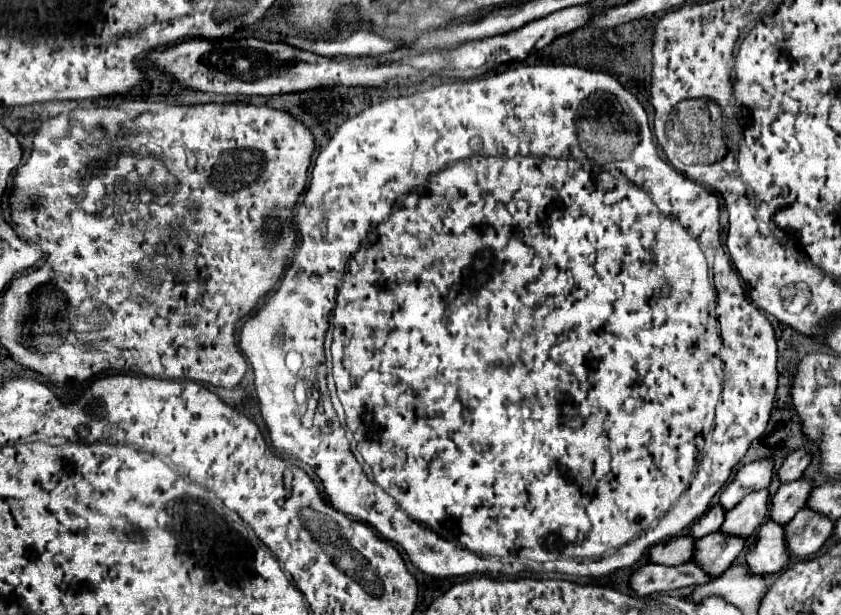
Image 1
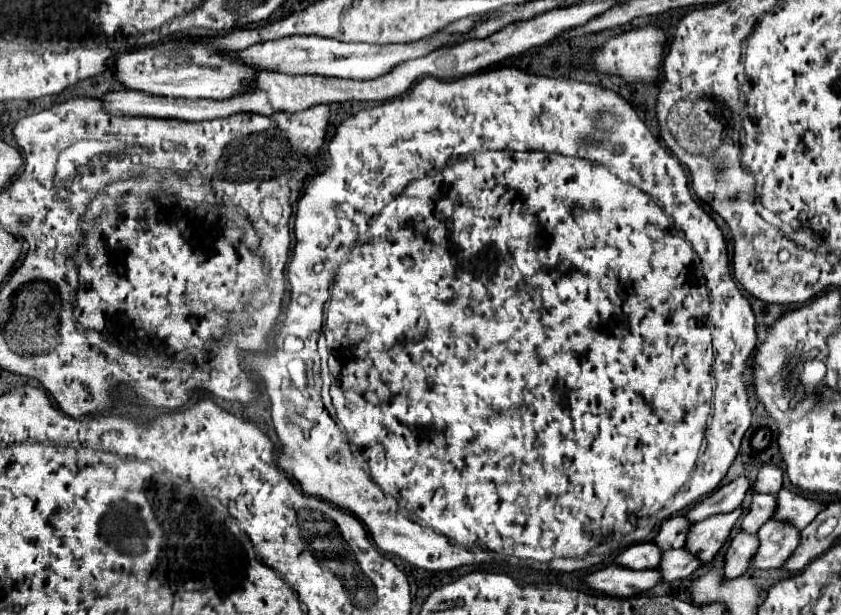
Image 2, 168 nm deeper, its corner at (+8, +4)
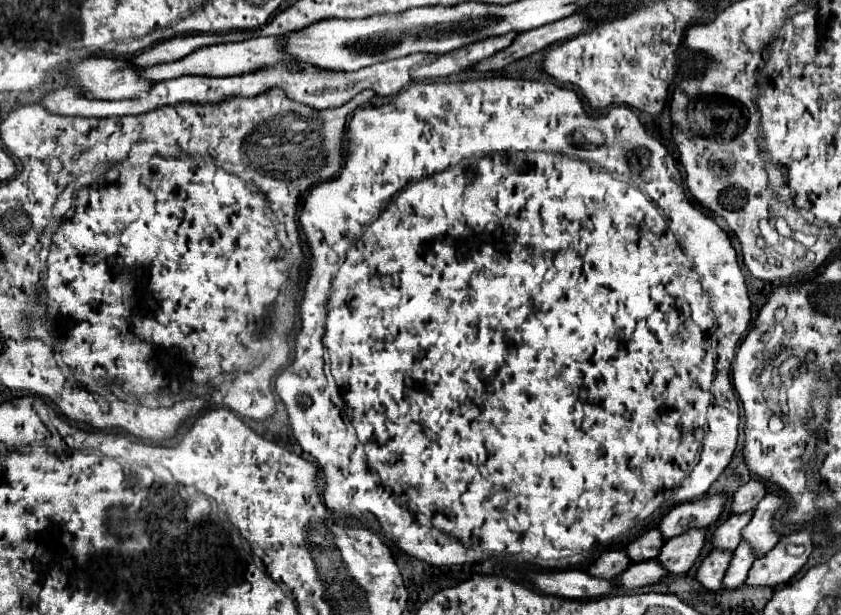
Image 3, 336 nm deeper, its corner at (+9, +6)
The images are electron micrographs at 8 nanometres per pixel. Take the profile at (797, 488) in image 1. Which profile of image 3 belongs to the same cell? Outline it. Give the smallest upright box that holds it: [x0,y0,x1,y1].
[711,512,751,550]

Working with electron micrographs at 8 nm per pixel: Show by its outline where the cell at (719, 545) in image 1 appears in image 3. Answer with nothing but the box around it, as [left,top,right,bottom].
[615,560,669,590]

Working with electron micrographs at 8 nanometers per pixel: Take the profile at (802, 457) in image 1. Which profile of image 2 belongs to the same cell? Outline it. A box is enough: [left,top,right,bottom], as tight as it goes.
[754,462,784,494]

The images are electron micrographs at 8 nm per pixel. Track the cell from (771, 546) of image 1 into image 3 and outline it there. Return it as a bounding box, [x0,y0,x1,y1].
[695,550,733,592]

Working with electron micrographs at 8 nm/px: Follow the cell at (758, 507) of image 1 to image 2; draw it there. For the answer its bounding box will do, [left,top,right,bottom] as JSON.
[686,508,744,564]

